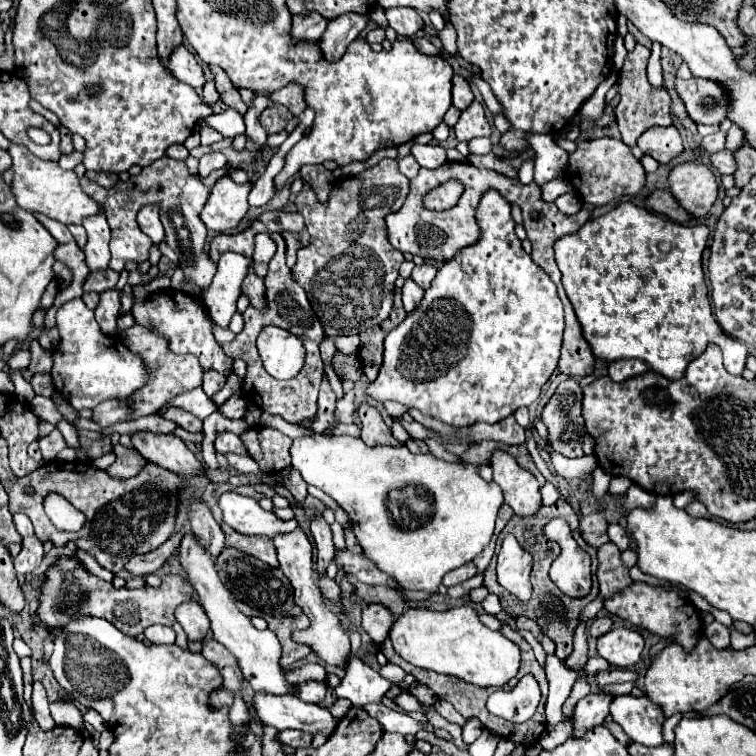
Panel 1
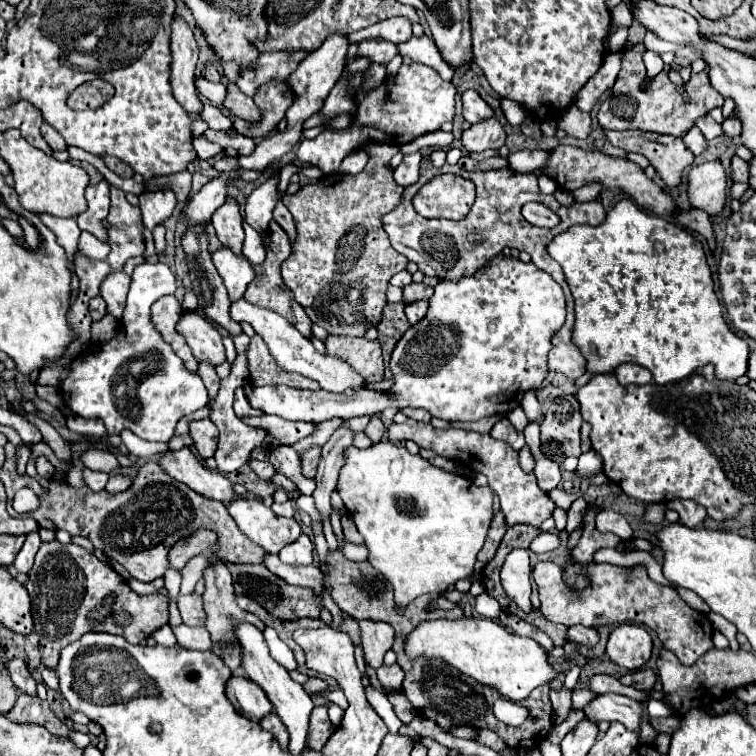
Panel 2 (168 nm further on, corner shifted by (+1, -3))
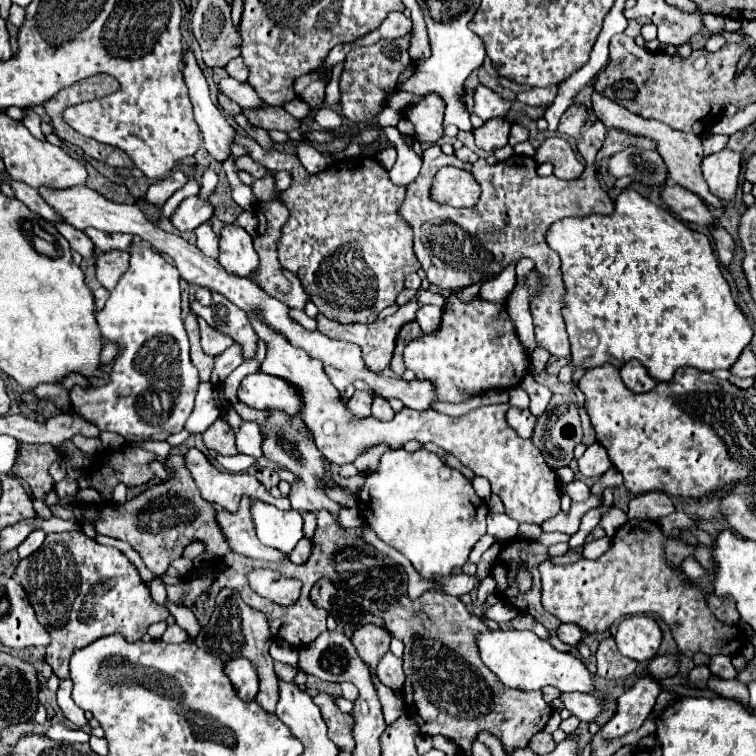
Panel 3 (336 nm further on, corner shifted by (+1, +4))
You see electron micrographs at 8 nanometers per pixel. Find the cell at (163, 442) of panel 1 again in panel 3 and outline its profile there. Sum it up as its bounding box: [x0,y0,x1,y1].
[185,448,291,512]

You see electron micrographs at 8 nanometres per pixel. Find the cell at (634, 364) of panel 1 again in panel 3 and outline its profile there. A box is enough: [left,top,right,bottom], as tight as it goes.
[621,360,657,392]

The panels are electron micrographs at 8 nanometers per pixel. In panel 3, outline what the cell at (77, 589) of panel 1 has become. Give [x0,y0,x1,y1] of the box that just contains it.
[15,532,169,678]

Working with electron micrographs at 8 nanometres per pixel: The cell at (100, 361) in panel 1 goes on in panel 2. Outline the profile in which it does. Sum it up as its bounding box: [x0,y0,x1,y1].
[61,261,209,441]

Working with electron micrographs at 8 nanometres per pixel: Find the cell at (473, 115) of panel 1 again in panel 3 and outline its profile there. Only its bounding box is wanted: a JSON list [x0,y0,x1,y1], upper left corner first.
[473,118,511,152]

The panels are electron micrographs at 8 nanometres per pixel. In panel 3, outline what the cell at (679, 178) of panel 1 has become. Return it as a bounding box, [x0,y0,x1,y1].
[703,150,741,200]

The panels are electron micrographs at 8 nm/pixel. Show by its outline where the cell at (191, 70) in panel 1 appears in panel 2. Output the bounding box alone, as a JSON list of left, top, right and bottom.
[195,79,227,107]

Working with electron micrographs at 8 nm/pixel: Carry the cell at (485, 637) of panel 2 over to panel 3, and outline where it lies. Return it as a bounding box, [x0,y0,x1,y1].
[475,630,591,692]

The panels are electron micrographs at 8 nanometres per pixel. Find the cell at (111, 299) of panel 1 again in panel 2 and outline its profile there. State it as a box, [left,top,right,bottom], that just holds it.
[101,271,131,319]

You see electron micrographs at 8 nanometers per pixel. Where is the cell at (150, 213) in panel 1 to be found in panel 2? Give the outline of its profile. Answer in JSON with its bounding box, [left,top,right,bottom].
[139,189,177,229]

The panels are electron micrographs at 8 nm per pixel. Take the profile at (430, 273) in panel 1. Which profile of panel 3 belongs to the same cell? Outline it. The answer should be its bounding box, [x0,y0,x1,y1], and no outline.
[317,290,443,372]

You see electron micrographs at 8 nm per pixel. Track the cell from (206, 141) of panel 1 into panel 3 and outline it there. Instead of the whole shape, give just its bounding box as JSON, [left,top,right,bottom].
[235,132,421,324]

